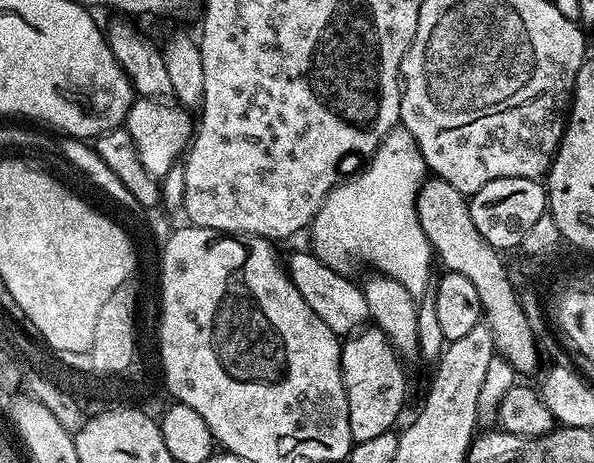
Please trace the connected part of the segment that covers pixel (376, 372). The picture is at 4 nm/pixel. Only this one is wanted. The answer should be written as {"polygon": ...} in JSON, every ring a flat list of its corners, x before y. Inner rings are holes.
{"polygon":[[374,325,352,334,342,344,341,373,345,397,349,401,349,433,354,442,370,441,396,426,394,423,407,399,407,377,402,362,404,360,388,341,387,334]]}

